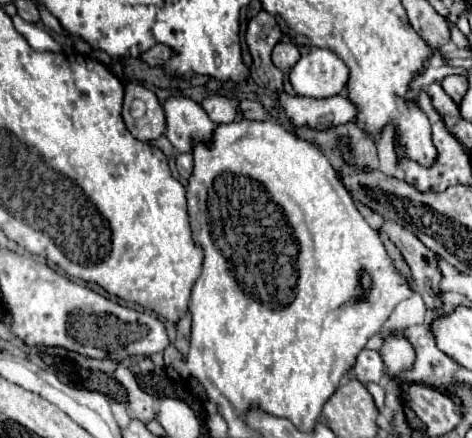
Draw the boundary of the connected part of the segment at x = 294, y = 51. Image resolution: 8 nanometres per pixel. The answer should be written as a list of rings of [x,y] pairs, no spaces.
[[[278,43],[272,49],[272,63],[284,73],[290,71],[298,59],[300,59],[300,49],[294,43]]]

